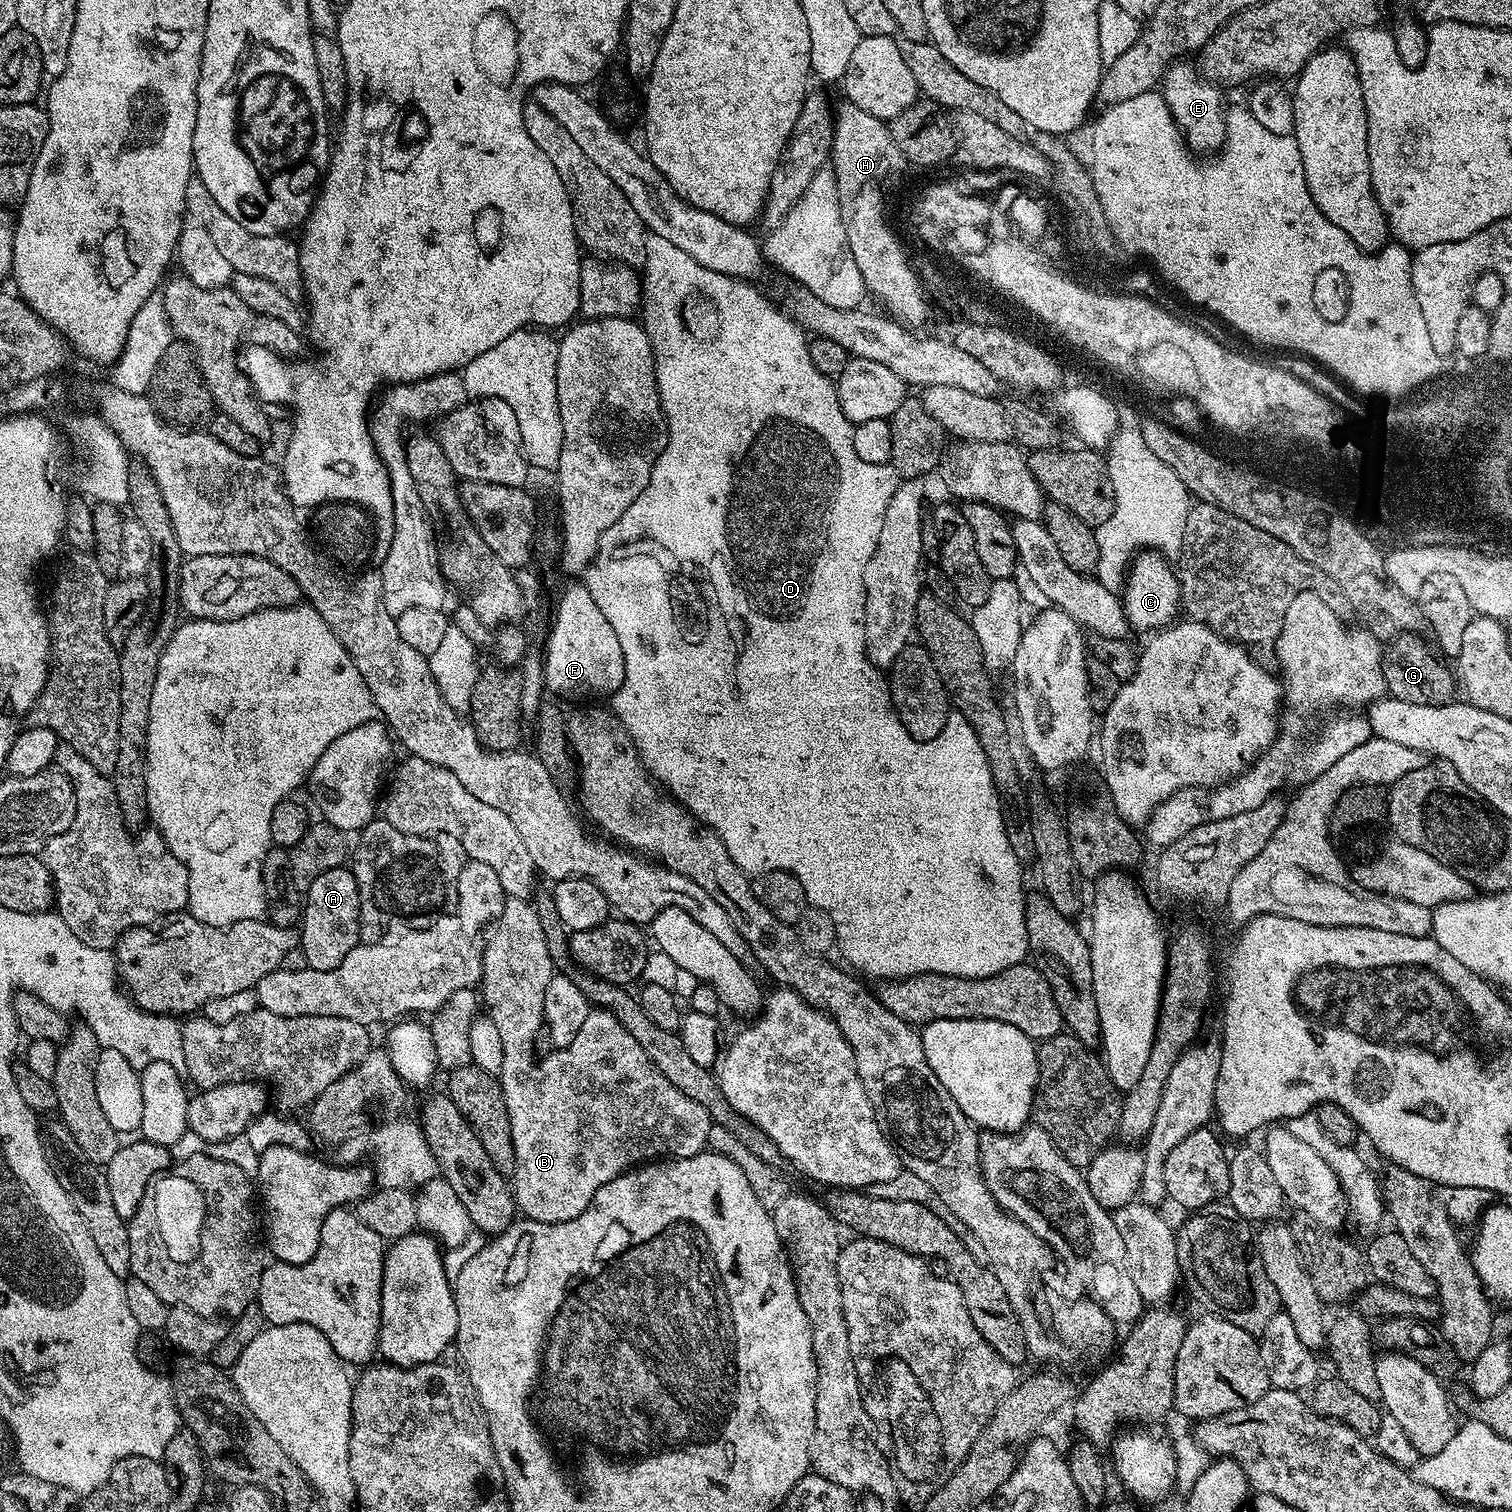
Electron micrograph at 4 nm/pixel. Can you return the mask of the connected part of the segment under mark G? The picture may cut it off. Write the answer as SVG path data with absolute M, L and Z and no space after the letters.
M1405 631L1401 636L1404 636L1401 640L1387 645L1384 654L1384 684L1387 695L1394 700L1414 702L1414 706L1442 706L1453 703L1458 696L1458 680L1453 669L1443 664L1445 661L1431 643L1428 645L1424 640L1416 640L1415 631Z

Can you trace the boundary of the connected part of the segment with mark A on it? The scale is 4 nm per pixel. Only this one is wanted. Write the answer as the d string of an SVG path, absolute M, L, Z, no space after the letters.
M341 866L326 870L326 874L318 874L303 897L298 925L298 947L306 954L309 968L327 972L334 970L342 966L346 954L350 954L350 950L354 950L359 943L360 895L351 867Z

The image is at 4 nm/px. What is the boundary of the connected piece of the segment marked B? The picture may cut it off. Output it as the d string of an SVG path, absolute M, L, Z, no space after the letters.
M507 897L504 901L502 914L496 920L484 945L482 974L478 988L482 993L482 1004L486 1009L486 1015L494 1022L494 1026L498 1026L498 1035L502 1037L502 1070L498 1073L498 1079L506 1102L506 1114L510 1114L510 1134L514 1138L516 1170L510 1177L510 1183L516 1197L516 1207L521 1217L534 1222L557 1224L558 1222L570 1222L570 1218L578 1218L578 1214L582 1214L582 1210L586 1210L592 1205L594 1194L598 1194L598 1190L602 1190L602 1186L606 1186L606 1182L614 1182L614 1178L618 1178L624 1172L630 1172L645 1162L656 1162L661 1158L681 1160L705 1151L710 1126L714 1121L706 1109L698 1106L698 1102L694 1102L694 1098L686 1098L686 1094L682 1094L682 1090L678 1090L678 1086L672 1085L658 1071L654 1062L650 1062L646 1050L642 1050L642 1046L638 1046L638 1042L631 1036L630 1030L626 1030L626 1026L622 1026L622 1022L618 1022L618 1018L614 1018L614 1014L603 1010L589 1011L586 1022L582 1022L582 1030L578 1030L574 1042L570 1042L570 1046L565 1048L549 1051L549 1056L536 1064L536 1035L539 1032L541 1035L542 1032L546 982L554 974L552 967L554 967L554 961L548 953L546 934L542 934L542 922L538 922L535 907L528 900Z

